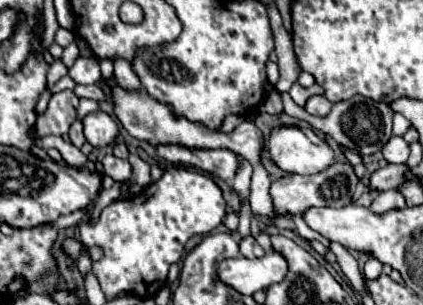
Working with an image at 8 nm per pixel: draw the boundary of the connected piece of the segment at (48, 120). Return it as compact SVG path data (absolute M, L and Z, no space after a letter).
M63 90L59 94L53 94L47 112L41 114L37 120L39 136L47 134L67 136L69 126L77 120L77 106L79 106L79 96L73 90Z

